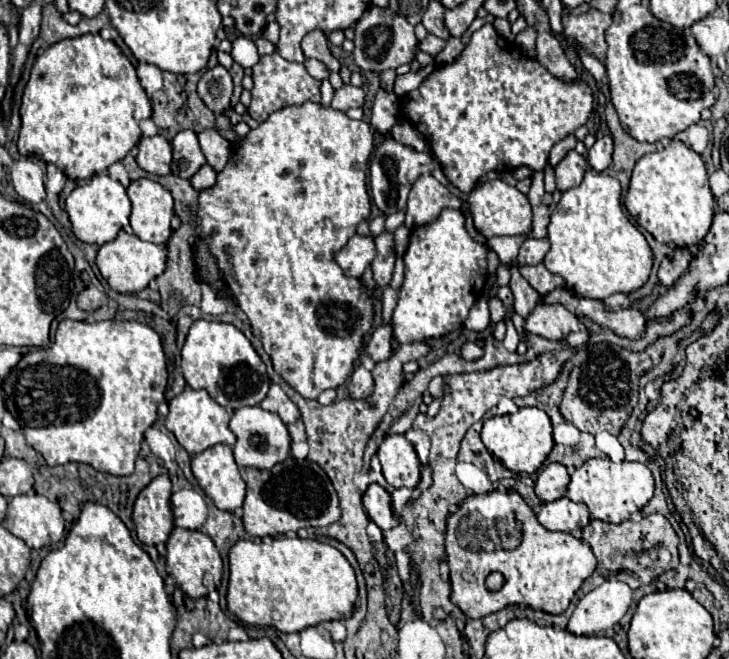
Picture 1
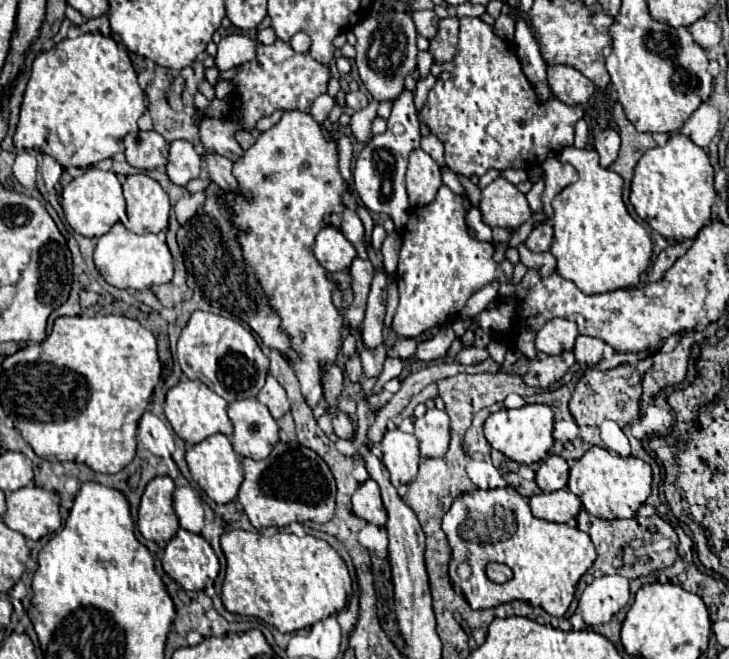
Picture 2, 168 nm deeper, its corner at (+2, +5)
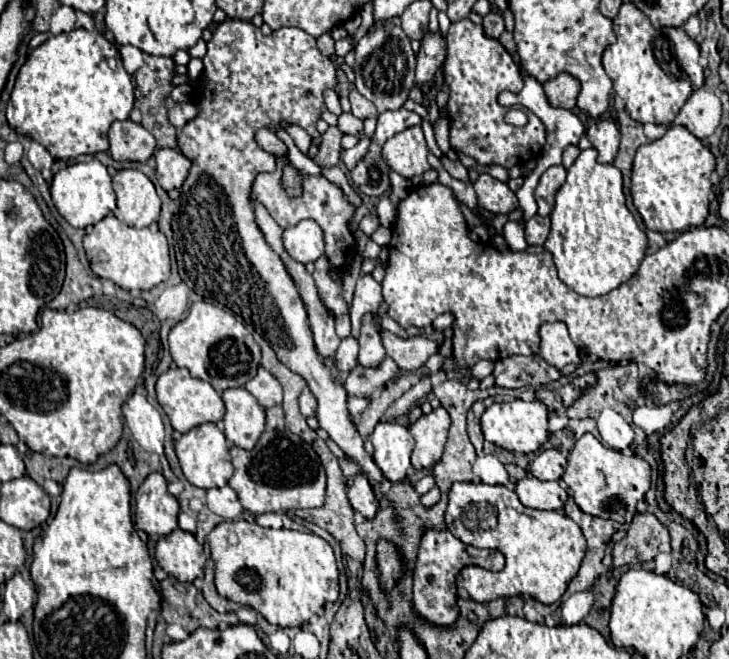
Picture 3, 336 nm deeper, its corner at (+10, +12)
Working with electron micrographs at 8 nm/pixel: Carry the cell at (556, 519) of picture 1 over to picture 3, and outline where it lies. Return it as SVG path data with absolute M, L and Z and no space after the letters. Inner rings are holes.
M526 476L516 484L520 502L536 510L562 510L568 494L558 482L542 482L534 476Z

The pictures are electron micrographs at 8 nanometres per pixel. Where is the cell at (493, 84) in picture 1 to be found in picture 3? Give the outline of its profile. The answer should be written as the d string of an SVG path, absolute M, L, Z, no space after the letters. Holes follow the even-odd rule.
M468 18L450 24L448 30L448 56L442 64L442 82L436 88L448 86L448 114L450 114L450 146L452 150L474 158L480 164L502 164L512 168L536 160L542 154L546 144L544 122L522 106L500 106L498 94L504 90L520 92L522 76L518 76L518 66L514 64L508 50L496 40L488 38L482 30L482 24L474 24ZM510 108L520 108L528 114L528 124L516 128L504 122L504 116Z

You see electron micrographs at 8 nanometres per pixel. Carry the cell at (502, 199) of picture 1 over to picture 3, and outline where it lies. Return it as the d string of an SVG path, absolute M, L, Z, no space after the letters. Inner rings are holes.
M480 174L474 182L474 190L478 196L478 206L492 214L510 214L518 208L518 198L508 184L492 178L490 174Z

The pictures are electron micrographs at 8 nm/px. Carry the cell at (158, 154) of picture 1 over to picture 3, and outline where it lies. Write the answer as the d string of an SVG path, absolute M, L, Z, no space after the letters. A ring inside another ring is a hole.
M132 120L114 122L110 132L110 156L114 160L134 160L134 162L148 162L154 156L156 140L154 136L142 126Z

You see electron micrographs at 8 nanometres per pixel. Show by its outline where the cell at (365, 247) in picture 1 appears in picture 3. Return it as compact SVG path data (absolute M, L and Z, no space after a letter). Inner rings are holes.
M302 220L284 230L284 248L302 264L316 262L324 254L324 234L314 220Z

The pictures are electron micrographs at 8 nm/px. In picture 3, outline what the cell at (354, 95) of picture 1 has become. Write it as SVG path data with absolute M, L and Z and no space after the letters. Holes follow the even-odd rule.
M352 88L352 92L350 92L350 104L352 104L352 114L356 118L360 118L360 120L378 114L376 108L374 108L374 104L370 104L370 100L366 100L356 88Z

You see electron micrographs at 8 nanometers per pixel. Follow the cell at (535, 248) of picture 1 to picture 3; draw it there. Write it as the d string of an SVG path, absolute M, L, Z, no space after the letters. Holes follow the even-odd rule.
M532 216L526 220L526 242L528 244L544 244L550 232L550 218L548 216Z

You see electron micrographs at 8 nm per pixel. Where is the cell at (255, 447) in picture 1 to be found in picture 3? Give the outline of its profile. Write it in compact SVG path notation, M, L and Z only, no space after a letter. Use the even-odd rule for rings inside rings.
M232 388L222 394L226 404L224 436L238 448L250 450L256 446L264 432L264 408L246 392L246 388Z

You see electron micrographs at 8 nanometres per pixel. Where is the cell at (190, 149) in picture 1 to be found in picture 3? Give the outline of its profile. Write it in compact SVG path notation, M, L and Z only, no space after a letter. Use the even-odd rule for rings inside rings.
M160 148L154 154L156 158L156 178L160 186L170 192L172 188L182 188L188 170L190 170L190 160L174 148Z

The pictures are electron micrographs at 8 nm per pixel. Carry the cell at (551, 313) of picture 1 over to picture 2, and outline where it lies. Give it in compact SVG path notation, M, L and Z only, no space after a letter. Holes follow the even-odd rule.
M568 319L548 321L536 335L538 351L546 355L560 355L562 351L572 351L578 337L578 329Z

